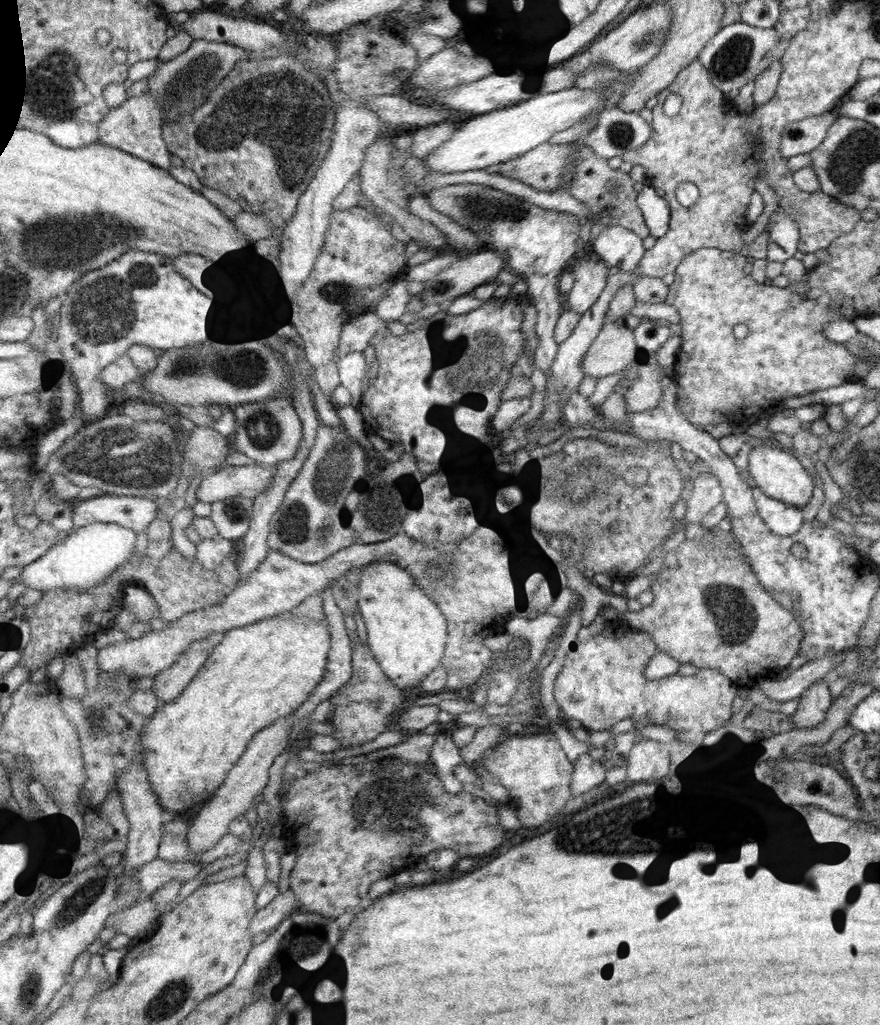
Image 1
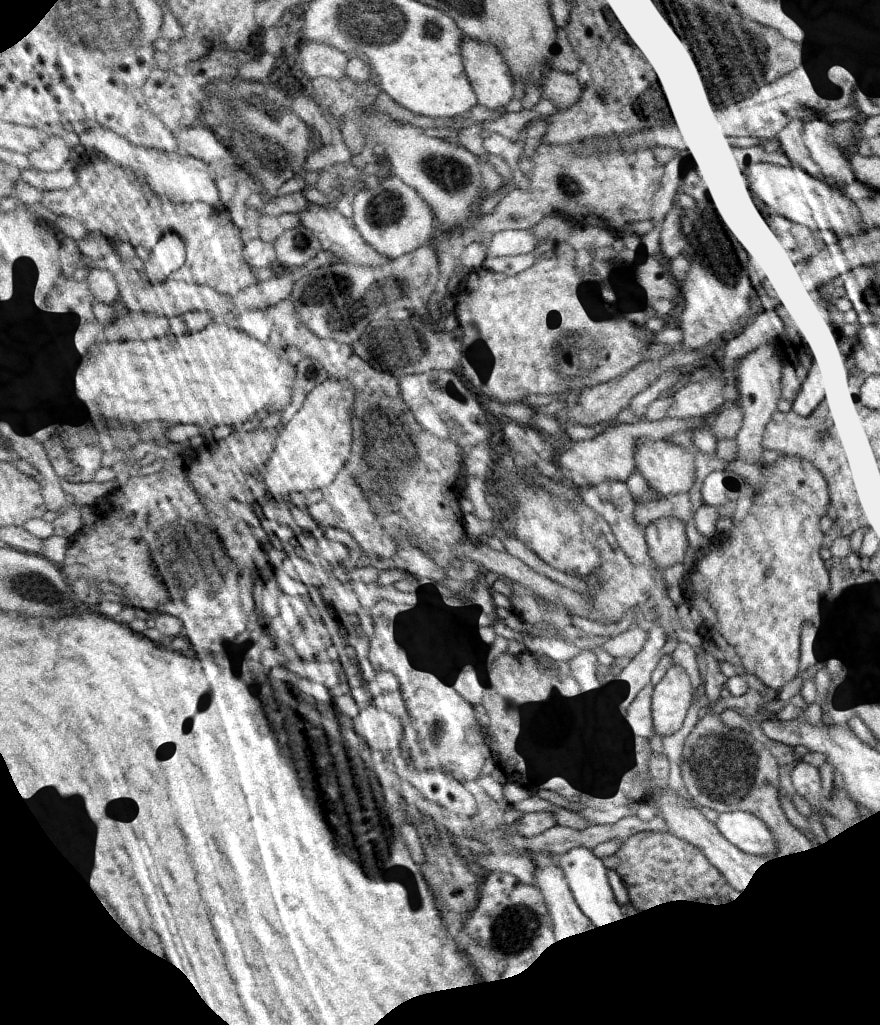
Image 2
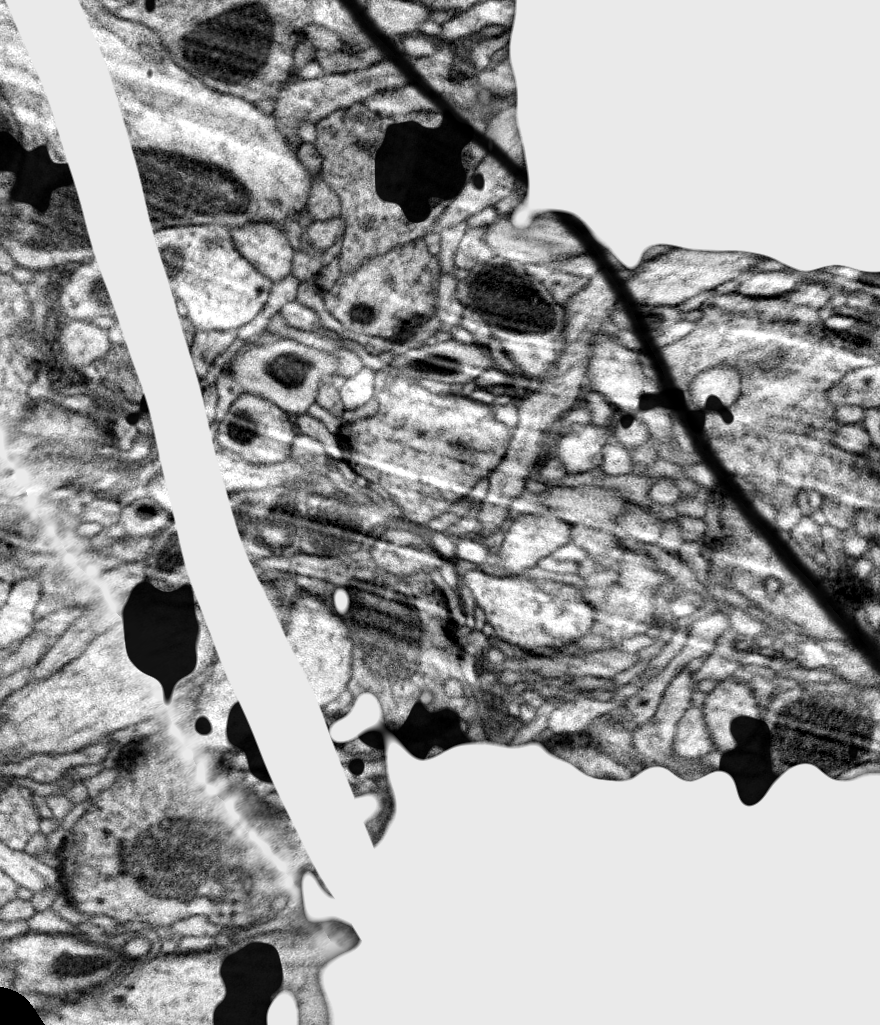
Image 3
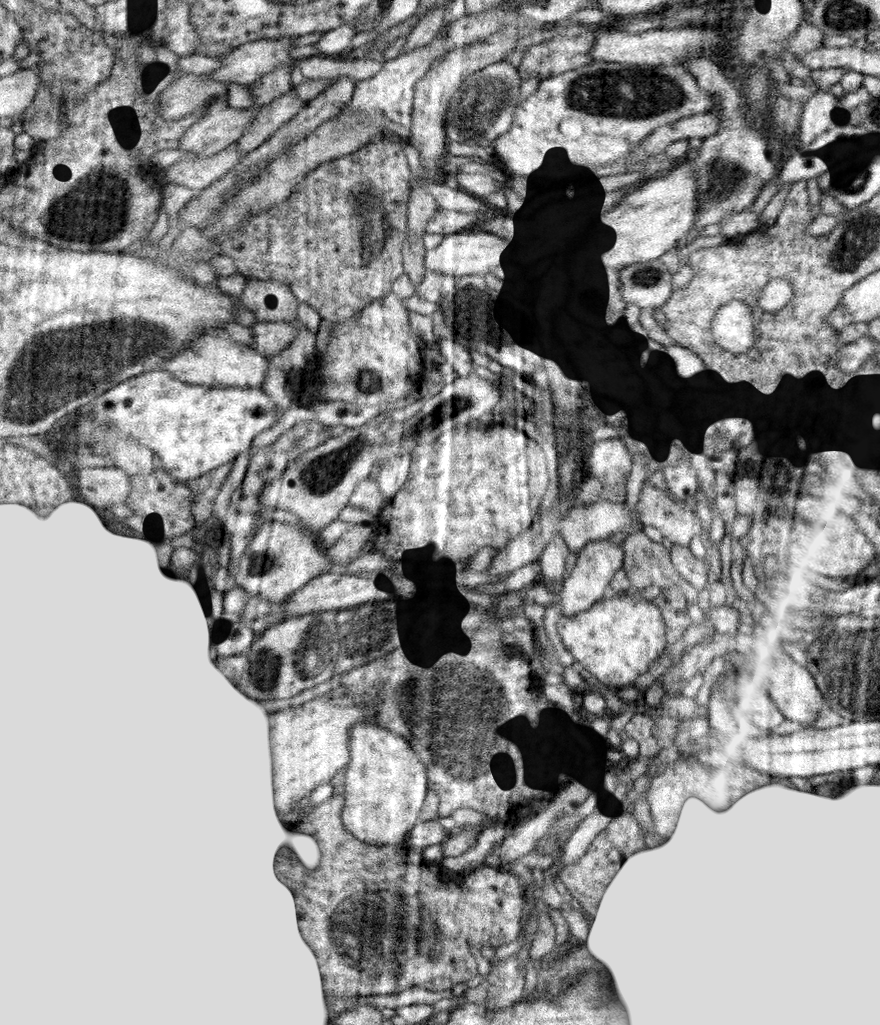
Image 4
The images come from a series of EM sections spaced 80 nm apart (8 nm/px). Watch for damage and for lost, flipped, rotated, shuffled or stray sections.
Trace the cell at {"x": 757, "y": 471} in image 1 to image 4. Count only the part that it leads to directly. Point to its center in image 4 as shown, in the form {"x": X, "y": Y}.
{"x": 793, "y": 688}

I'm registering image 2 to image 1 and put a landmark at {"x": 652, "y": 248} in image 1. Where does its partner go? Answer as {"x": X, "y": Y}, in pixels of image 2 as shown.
{"x": 785, "y": 416}

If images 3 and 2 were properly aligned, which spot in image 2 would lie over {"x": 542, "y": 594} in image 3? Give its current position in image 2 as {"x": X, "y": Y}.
{"x": 574, "y": 522}

